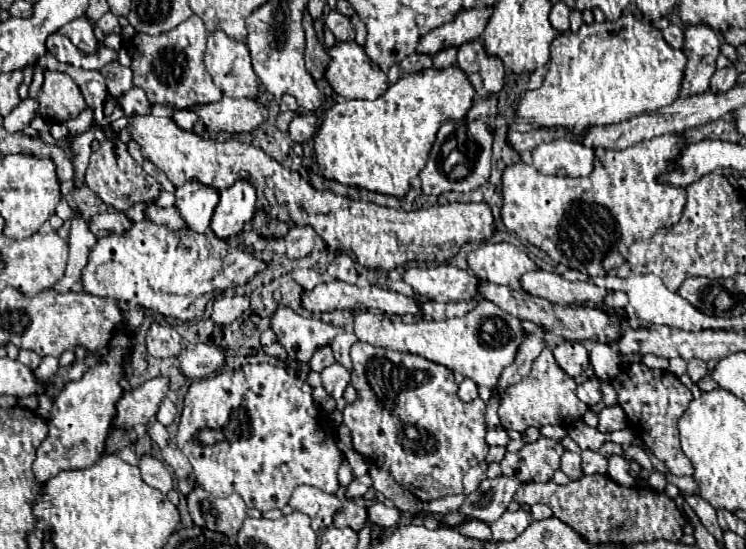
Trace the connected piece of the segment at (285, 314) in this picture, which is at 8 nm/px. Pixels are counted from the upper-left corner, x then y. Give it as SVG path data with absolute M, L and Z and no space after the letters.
M279 307L273 315L271 329L277 333L279 343L285 347L289 357L309 363L311 355L319 349L329 345L343 327L327 325L315 317L301 317L289 307Z

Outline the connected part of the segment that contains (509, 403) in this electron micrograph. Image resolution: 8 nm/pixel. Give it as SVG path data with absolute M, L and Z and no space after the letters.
M545 347L541 351L541 355L533 361L533 369L531 373L517 385L509 387L505 391L505 397L499 401L499 419L501 425L505 429L515 429L519 433L523 433L527 427L543 427L543 425L559 425L563 429L571 427L577 419L583 417L583 413L587 411L587 405L583 401L579 401L579 397L575 395L575 381L561 371L561 375L549 377L543 383L537 383L537 361L555 361L553 353L549 347Z

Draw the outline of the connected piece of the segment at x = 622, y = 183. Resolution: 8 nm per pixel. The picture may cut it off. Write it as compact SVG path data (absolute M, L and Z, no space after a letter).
M661 135L649 141L641 141L623 151L619 149L595 149L593 173L589 177L561 177L543 175L531 165L517 163L503 171L503 223L509 231L521 239L543 249L553 261L587 273L589 277L605 277L609 269L619 267L627 257L627 247L633 241L651 239L659 225L671 227L679 221L685 207L685 189L659 183L657 177L671 169L685 141L679 135Z

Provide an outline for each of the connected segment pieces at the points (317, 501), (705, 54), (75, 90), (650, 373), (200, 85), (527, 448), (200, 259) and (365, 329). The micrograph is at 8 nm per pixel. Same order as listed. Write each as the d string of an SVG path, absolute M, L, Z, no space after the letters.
M301 485L293 491L293 497L289 505L295 511L301 511L311 517L311 527L315 531L321 531L329 525L333 525L333 515L343 509L343 503L337 495L327 495L325 491L311 487L311 485Z
M689 25L685 29L683 53L689 61L679 97L705 93L709 89L709 79L715 73L715 59L721 53L721 43L716 32L707 25Z
M45 71L45 83L37 93L37 115L47 123L63 123L87 109L77 83L67 73Z
M633 363L613 379L613 387L619 395L619 405L627 415L629 429L639 433L639 437L647 443L647 447L655 453L655 457L665 463L669 473L691 475L693 473L691 461L685 457L685 453L679 447L677 421L685 413L693 395L679 381L679 377L665 369L649 369L643 363Z
M191 15L175 29L157 37L137 33L133 37L133 57L131 57L133 85L145 91L151 105L159 103L159 105L171 105L173 109L191 109L195 105L207 105L219 101L223 93L213 85L211 75L207 73L203 63L205 41L207 31L197 15Z
M539 437L535 443L523 445L517 453L507 453L501 461L505 477L517 477L517 481L549 481L559 469L559 457L563 445L549 437Z
M151 221L133 223L133 229L127 229L125 233L109 235L99 239L91 251L89 261L81 271L81 289L85 293L97 295L97 297L113 297L115 301L133 303L139 307L153 309L165 317L181 319L181 321L193 321L203 315L203 309L207 301L217 295L221 295L227 287L235 289L239 285L245 285L253 275L265 269L265 263L257 259L253 253L245 253L243 249L231 245L229 241L217 239L213 231L209 233L193 233L193 229L179 229L171 231L163 225L155 225Z
M487 299L477 301L477 307L461 319L455 317L445 321L401 323L391 321L387 315L373 315L369 311L355 311L353 317L355 335L359 341L367 341L385 349L417 353L433 363L461 373L463 377L473 379L477 385L487 385L491 389L495 389L501 371L513 363L521 341L525 341L525 333L521 333L521 321L501 311Z

